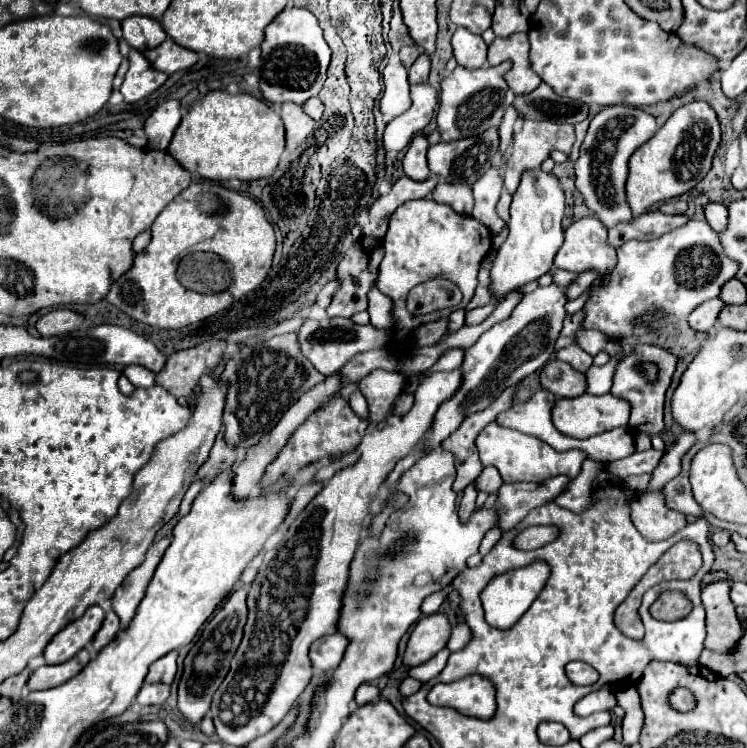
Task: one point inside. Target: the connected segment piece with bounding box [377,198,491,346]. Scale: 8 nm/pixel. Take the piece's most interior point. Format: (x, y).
(425, 240)

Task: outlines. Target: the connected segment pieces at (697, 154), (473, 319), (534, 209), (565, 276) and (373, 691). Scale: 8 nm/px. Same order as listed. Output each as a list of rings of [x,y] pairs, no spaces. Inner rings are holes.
[[[691,102],[671,114],[661,130],[629,158],[629,176],[625,182],[627,202],[633,216],[643,214],[651,204],[681,196],[705,178],[713,154],[719,146],[719,120],[707,102]]]
[[[487,304],[483,308],[475,308],[475,310],[469,310],[467,316],[465,316],[465,324],[481,324],[491,312],[493,312],[495,304]]]
[[[543,170],[527,172],[517,192],[513,194],[509,234],[505,242],[499,246],[491,268],[489,294],[495,302],[501,302],[511,290],[541,278],[553,268],[553,258],[563,244],[563,228],[561,228],[563,216],[565,216],[565,194],[559,186],[559,180],[553,174],[545,174]]]
[[[555,270],[555,272],[553,272],[553,282],[561,284],[563,288],[565,288],[565,286],[569,286],[569,284],[573,284],[573,282],[575,282],[575,278],[577,278],[577,274],[567,272],[567,270]]]
[[[361,684],[355,694],[355,706],[365,706],[369,702],[375,702],[381,696],[381,690],[375,684]]]

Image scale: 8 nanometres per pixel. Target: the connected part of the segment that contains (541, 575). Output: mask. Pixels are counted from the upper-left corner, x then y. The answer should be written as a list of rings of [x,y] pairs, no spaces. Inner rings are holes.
[[[533,560],[531,564],[527,564],[523,568],[515,568],[511,572],[501,574],[501,576],[493,576],[493,580],[489,580],[485,590],[481,592],[481,602],[483,602],[483,608],[485,608],[485,620],[493,628],[505,630],[505,628],[513,626],[519,620],[519,616],[525,614],[525,610],[539,596],[547,578],[549,578],[549,564],[545,560]]]

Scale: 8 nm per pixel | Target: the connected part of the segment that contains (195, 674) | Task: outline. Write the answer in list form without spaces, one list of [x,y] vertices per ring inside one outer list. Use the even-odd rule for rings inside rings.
[[[243,588],[229,594],[225,604],[203,624],[197,642],[193,644],[193,648],[189,650],[189,654],[185,658],[185,670],[183,670],[183,676],[179,682],[177,708],[183,714],[183,718],[187,720],[187,724],[191,724],[191,726],[197,726],[203,720],[203,716],[207,714],[207,710],[211,706],[211,698],[213,698],[215,690],[219,688],[225,674],[229,672],[231,656],[239,648],[239,642],[243,638],[243,626],[247,622],[245,600],[247,600],[247,592]]]

